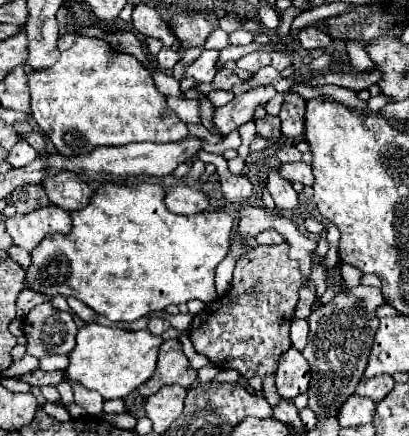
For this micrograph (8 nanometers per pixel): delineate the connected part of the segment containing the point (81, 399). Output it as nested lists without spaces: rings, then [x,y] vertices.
[[[68,380],[72,390],[74,390],[74,396],[76,396],[76,404],[82,406],[88,414],[92,416],[100,416],[102,414],[102,396],[98,392],[92,392],[92,390],[86,390],[82,384],[78,382],[72,382]]]

